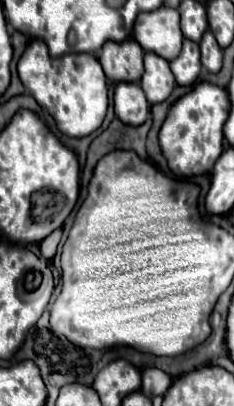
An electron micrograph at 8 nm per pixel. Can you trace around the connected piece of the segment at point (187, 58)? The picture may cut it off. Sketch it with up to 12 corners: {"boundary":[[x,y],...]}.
{"boundary":[[185,39],[169,65],[179,85],[191,85],[201,71],[199,45]]}

